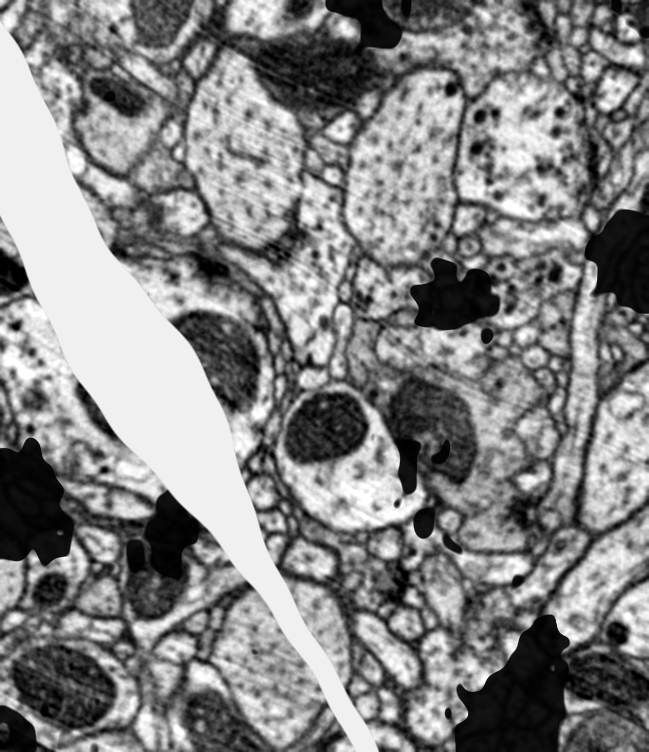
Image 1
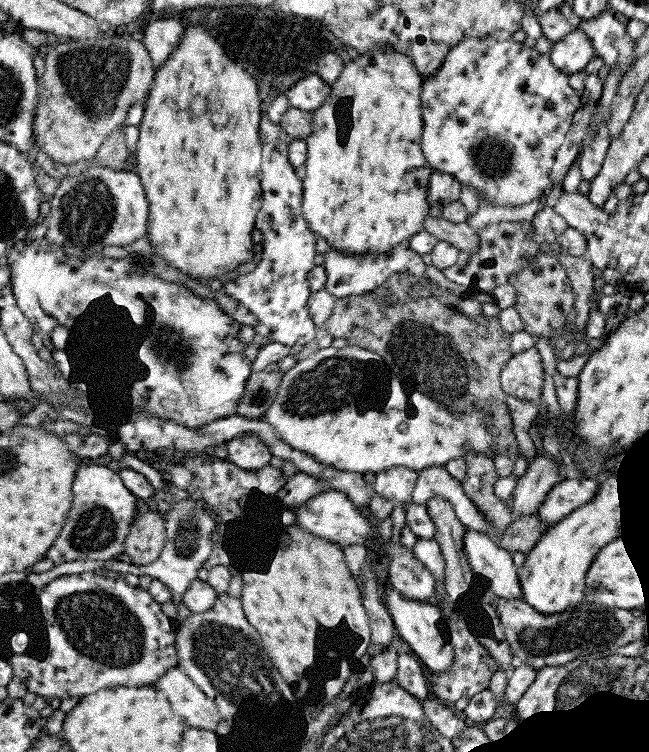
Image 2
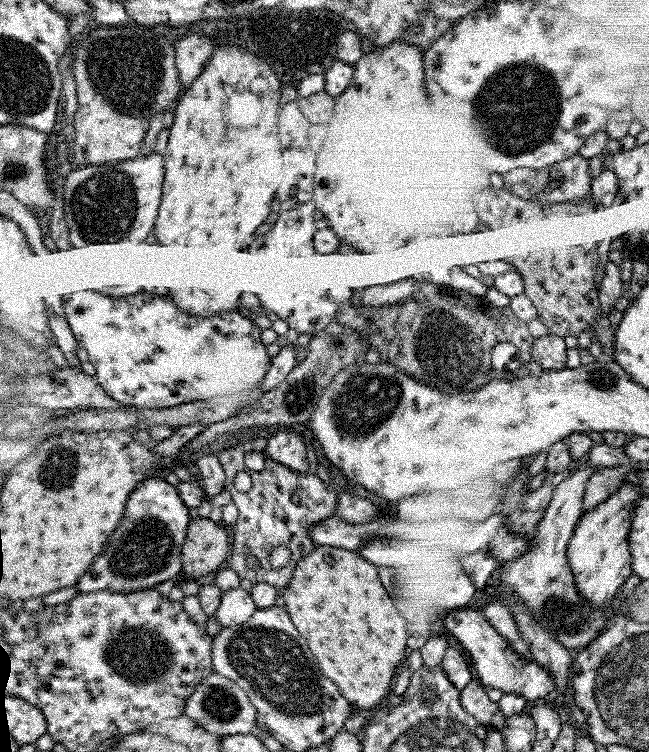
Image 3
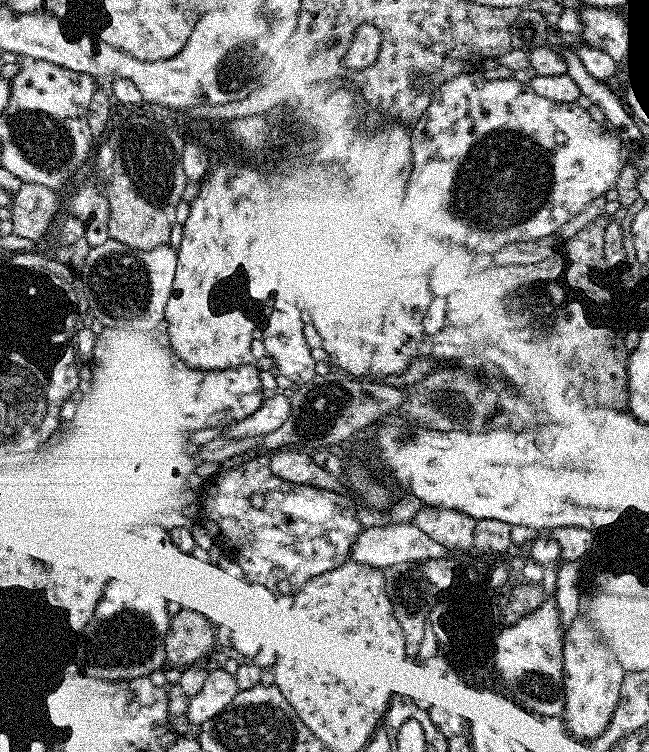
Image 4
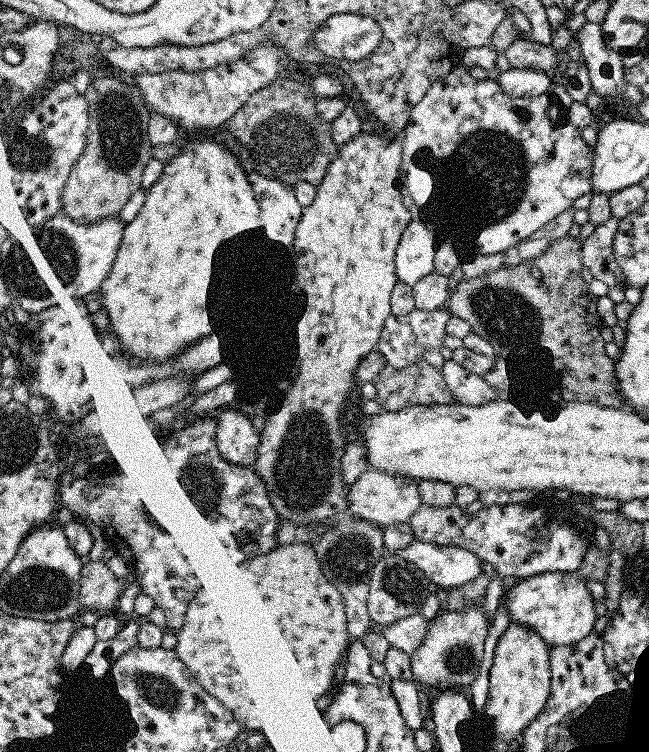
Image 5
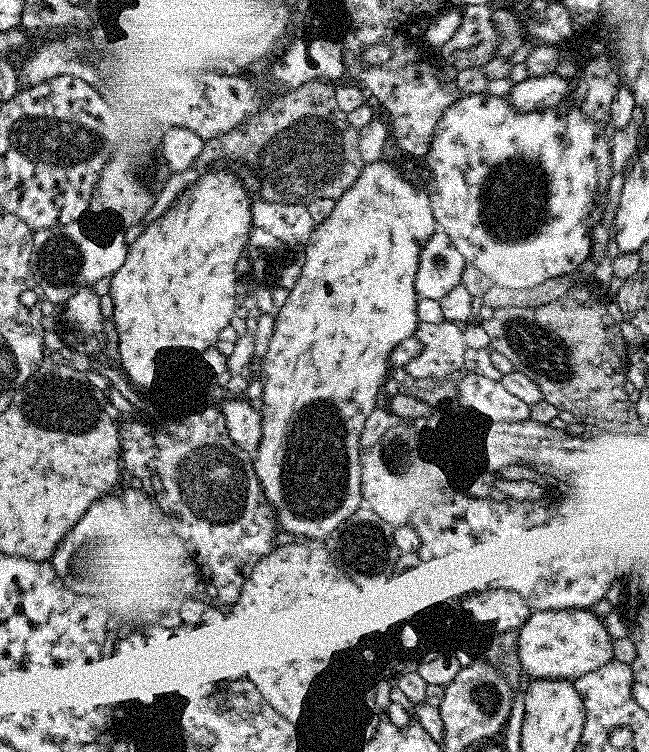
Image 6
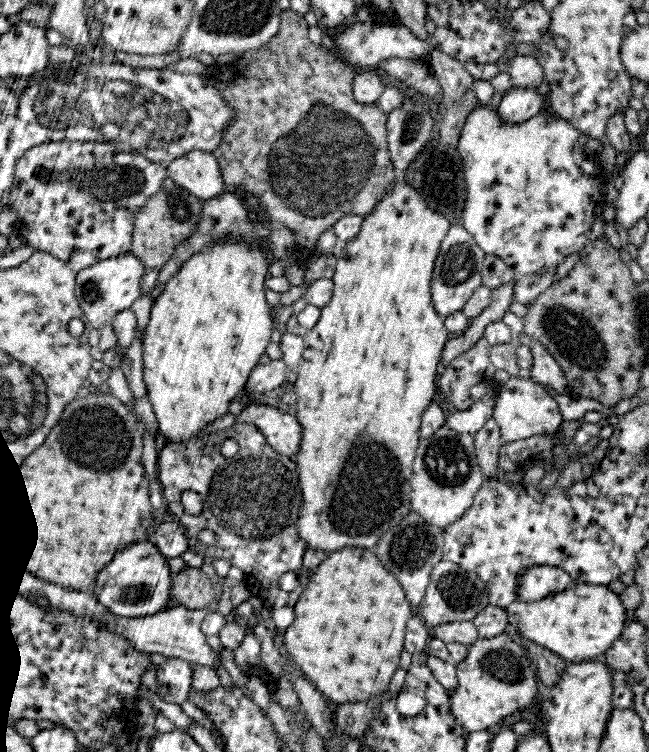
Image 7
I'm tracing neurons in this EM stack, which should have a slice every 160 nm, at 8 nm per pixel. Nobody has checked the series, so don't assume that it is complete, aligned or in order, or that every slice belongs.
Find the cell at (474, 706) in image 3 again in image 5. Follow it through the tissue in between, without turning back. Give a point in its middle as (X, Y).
(407, 692)

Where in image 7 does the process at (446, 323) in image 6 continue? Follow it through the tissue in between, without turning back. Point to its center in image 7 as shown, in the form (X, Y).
(467, 381)

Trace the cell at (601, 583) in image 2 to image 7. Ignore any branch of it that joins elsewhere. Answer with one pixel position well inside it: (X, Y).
(578, 624)

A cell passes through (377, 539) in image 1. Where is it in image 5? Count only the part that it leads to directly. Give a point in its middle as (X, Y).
(389, 501)

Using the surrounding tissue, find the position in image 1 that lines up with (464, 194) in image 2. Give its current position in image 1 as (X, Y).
(486, 234)

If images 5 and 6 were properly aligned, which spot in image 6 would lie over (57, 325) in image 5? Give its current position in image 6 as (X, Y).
(83, 312)

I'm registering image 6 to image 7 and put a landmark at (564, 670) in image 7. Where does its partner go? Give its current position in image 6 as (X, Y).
(535, 703)

